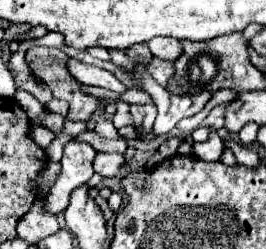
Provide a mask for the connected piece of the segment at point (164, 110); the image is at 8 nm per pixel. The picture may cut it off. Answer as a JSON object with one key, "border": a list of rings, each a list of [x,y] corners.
{"border":[[[144,74],[140,78],[144,78],[142,86],[152,96],[158,108],[158,116],[154,122],[154,134],[158,136],[168,134],[182,118],[198,114],[212,98],[212,92],[196,92],[196,94],[182,94],[182,96],[170,94],[160,84],[156,84],[156,80],[152,80],[150,74]]]}

